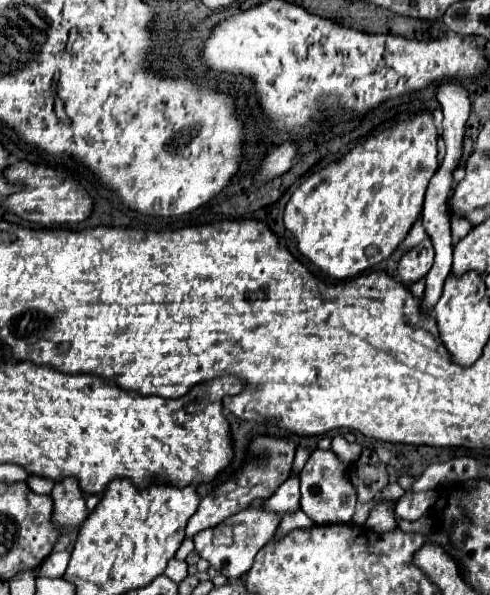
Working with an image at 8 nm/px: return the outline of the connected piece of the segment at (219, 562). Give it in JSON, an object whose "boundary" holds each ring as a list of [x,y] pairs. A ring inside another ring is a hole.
{"boundary":[[[262,507],[260,509],[244,509],[244,511],[228,517],[224,523],[220,523],[214,528],[200,531],[194,537],[196,553],[202,559],[206,559],[220,575],[224,575],[228,579],[240,579],[252,567],[256,553],[268,541],[272,541],[278,523],[280,523],[280,513],[268,513]]]}

